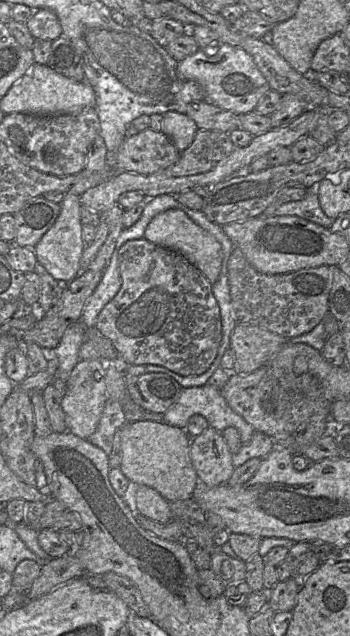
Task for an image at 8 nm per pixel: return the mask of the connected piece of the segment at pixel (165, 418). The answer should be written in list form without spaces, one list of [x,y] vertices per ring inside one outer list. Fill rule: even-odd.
[[[206,384],[182,389],[178,400],[162,414],[161,422],[185,429],[193,415],[203,416],[209,427],[218,432],[228,427],[236,428],[242,444],[248,443],[255,432],[251,425],[230,408],[220,390]]]

